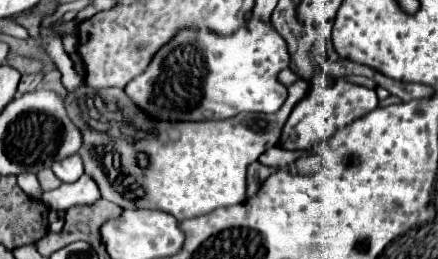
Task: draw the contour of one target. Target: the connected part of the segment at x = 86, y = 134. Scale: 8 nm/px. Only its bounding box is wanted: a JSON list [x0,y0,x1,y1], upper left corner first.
[64,79,308,221]

